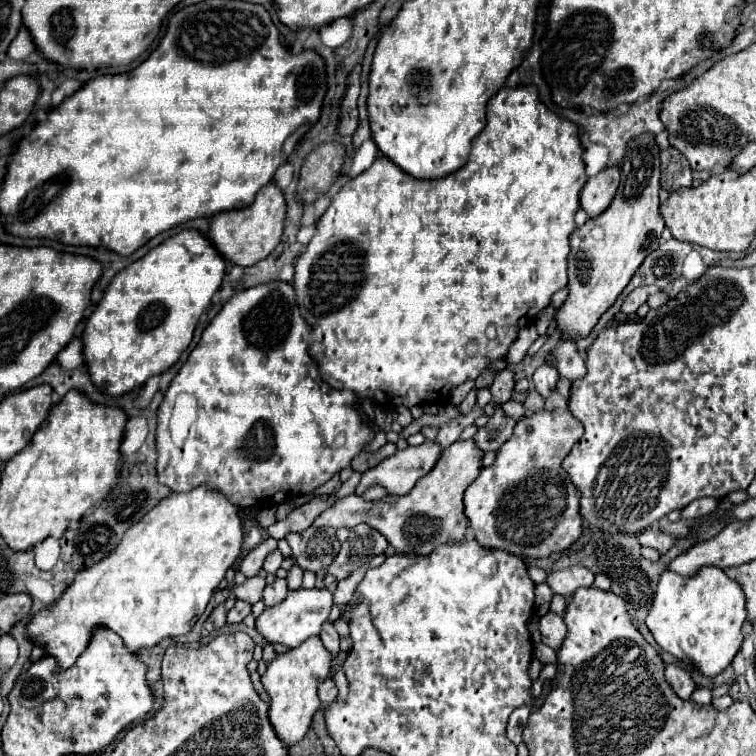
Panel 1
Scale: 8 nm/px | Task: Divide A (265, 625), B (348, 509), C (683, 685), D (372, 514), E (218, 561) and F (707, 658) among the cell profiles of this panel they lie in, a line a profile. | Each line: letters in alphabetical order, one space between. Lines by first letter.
A
B D
C
E
F

